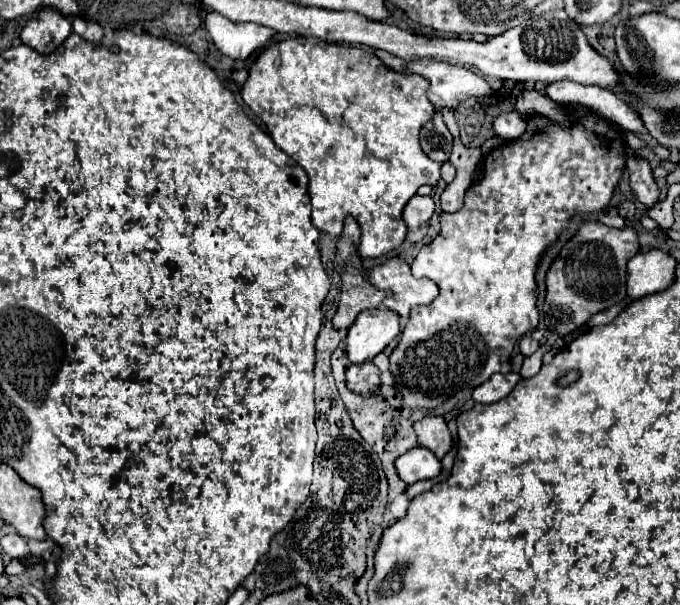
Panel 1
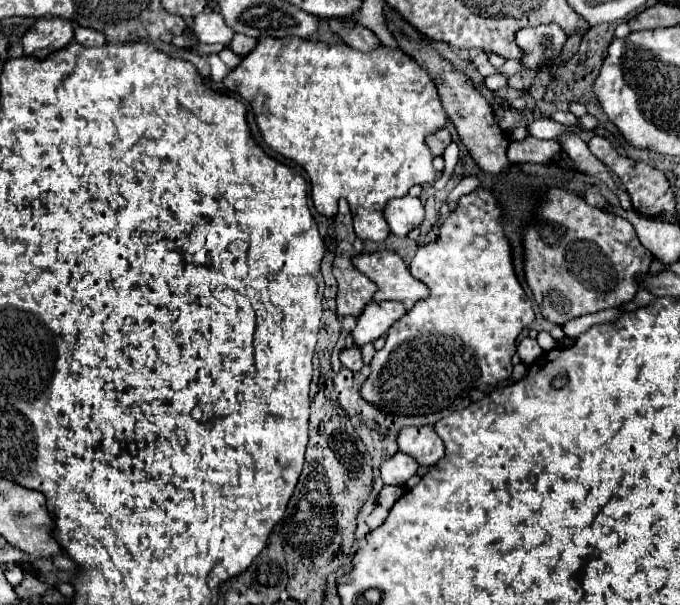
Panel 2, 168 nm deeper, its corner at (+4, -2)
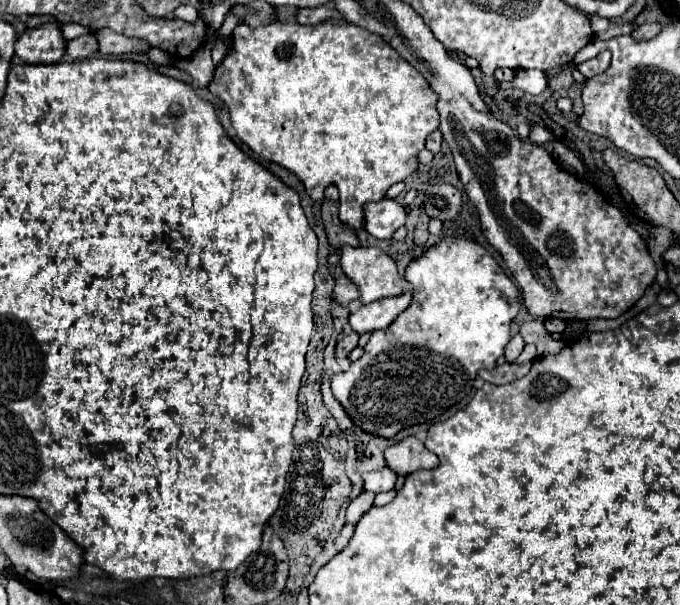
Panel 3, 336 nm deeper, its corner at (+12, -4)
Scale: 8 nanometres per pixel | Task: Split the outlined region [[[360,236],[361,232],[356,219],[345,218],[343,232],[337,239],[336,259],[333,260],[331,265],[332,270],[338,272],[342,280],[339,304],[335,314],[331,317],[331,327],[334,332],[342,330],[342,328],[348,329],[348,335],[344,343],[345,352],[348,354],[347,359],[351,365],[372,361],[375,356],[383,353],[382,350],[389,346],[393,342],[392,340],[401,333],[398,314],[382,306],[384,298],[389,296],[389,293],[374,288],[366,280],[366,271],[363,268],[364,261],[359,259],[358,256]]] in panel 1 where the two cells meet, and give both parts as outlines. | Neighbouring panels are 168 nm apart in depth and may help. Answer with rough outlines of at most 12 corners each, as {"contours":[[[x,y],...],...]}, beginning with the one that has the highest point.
{"contours":[[[345,218],[331,265],[342,280],[331,327],[350,328],[389,293],[366,280],[360,228]],[[386,307],[360,312],[348,329],[351,365],[383,353],[401,333]]]}

